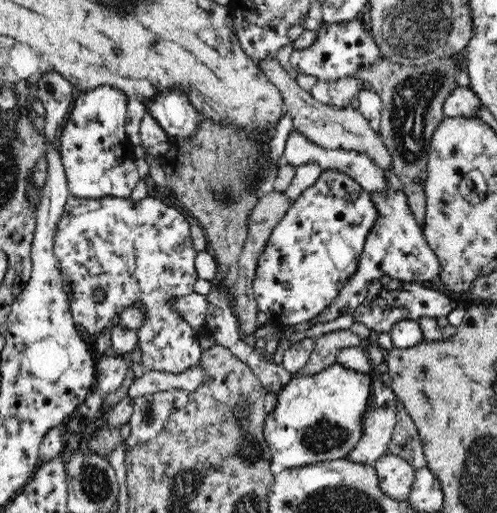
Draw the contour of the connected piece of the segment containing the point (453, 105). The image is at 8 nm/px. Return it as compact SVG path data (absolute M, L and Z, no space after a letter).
M461 70L455 74L456 88L445 98L442 112L444 117L474 115L474 109L480 106L480 99L468 88L470 83L468 73Z

